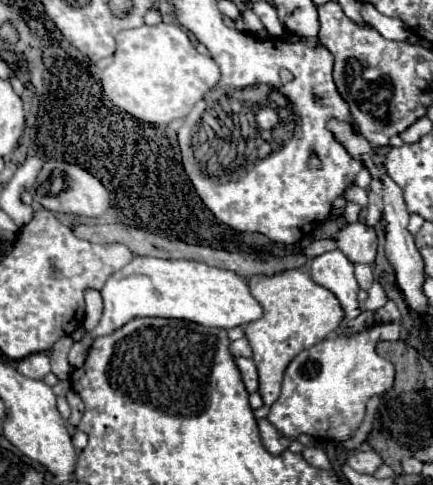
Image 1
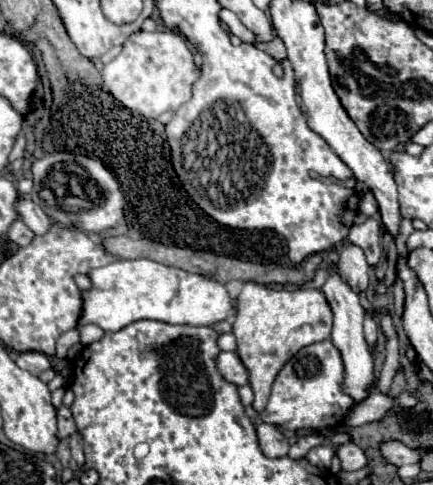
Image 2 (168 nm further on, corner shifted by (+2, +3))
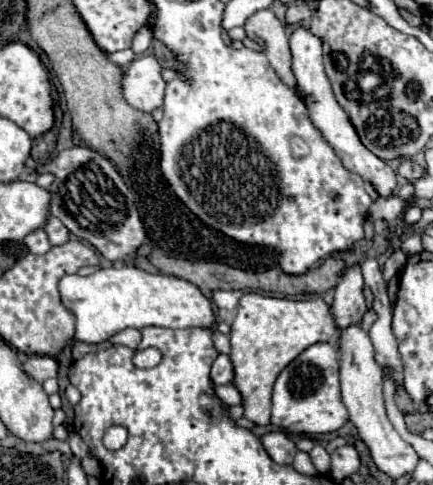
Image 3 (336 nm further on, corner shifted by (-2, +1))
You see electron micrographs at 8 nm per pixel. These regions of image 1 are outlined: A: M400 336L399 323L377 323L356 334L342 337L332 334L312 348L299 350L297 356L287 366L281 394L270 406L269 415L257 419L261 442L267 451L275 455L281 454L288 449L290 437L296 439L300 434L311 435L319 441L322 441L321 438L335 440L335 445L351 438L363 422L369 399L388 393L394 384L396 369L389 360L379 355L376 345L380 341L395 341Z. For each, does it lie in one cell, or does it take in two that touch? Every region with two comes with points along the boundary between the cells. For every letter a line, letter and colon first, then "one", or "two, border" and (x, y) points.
A: two, border (266, 419), (285, 436), (289, 437)

